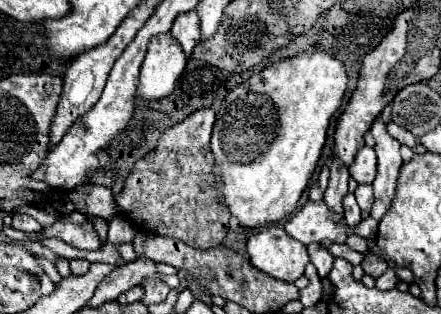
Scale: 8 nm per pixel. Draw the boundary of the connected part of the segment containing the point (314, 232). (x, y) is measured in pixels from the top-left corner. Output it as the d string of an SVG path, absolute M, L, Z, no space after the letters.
M307 200L303 208L295 212L285 224L285 230L291 238L305 246L321 240L343 244L347 238L347 224L343 214L335 214L323 200Z

